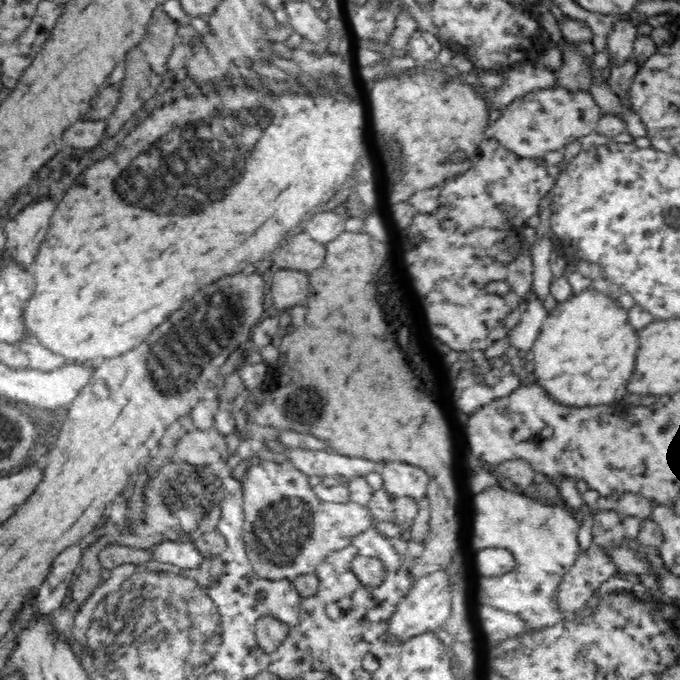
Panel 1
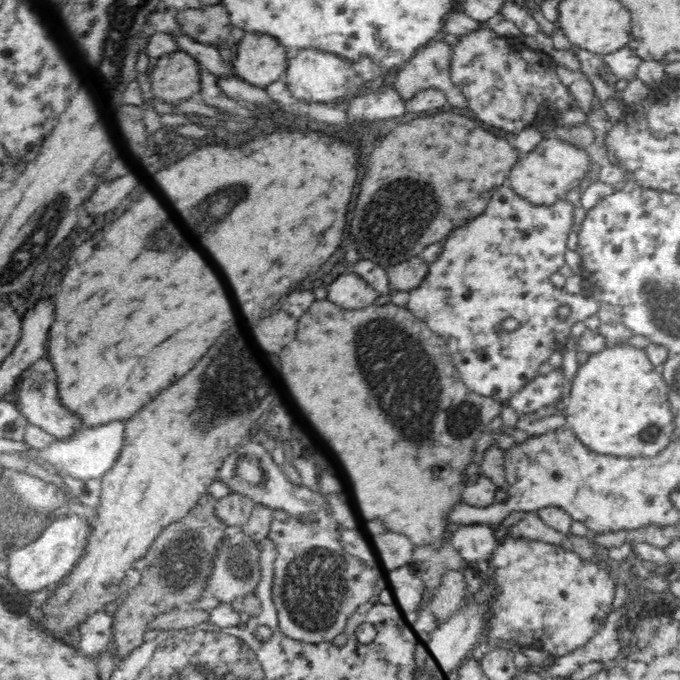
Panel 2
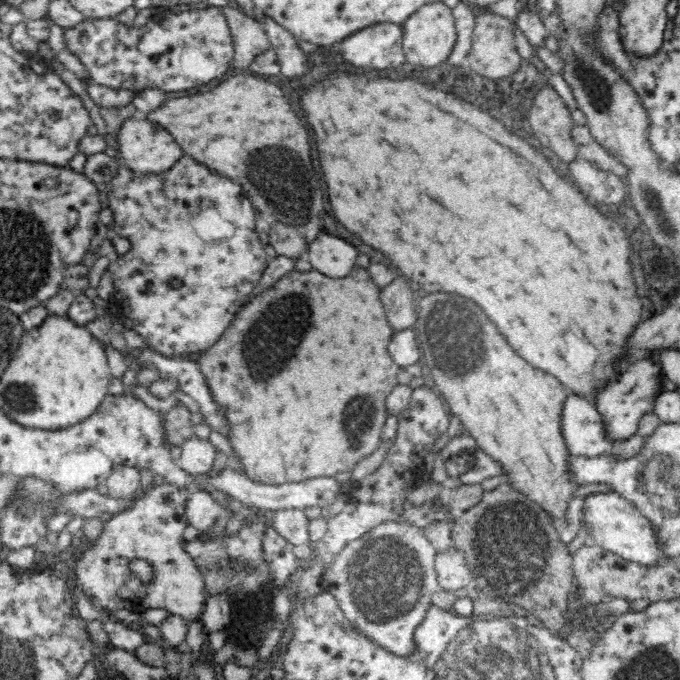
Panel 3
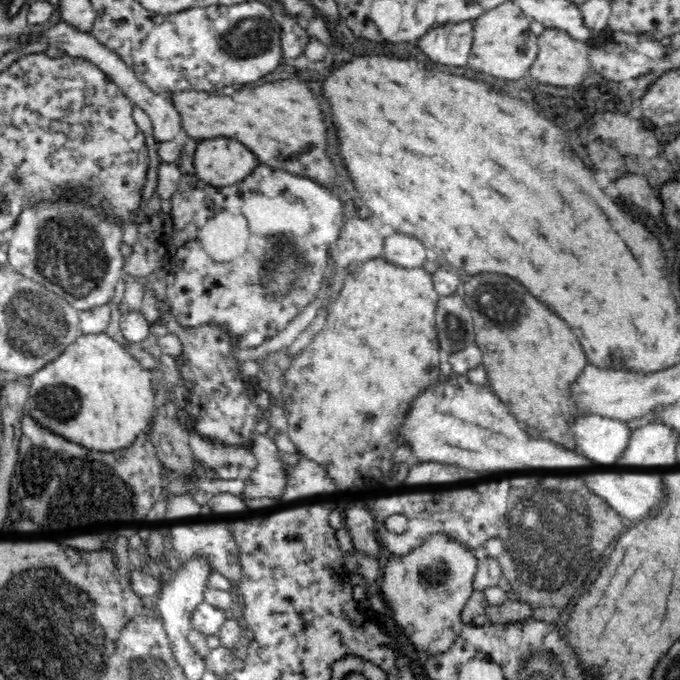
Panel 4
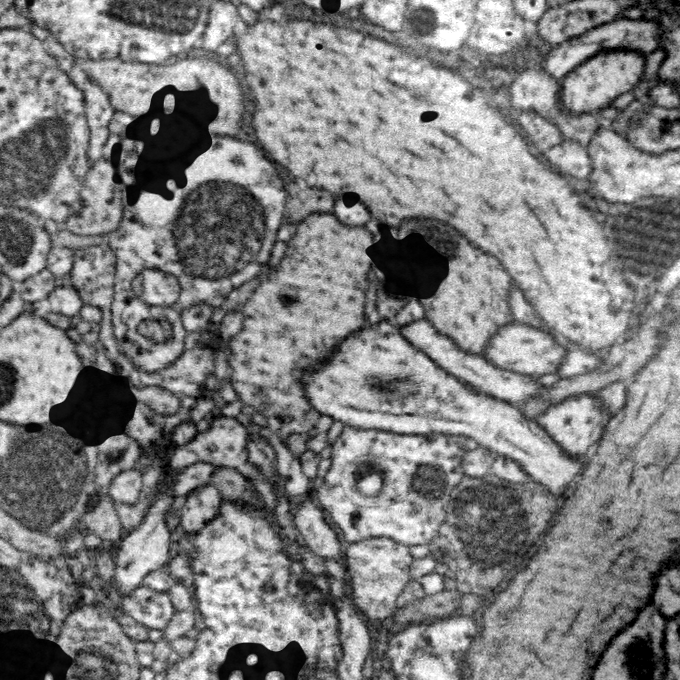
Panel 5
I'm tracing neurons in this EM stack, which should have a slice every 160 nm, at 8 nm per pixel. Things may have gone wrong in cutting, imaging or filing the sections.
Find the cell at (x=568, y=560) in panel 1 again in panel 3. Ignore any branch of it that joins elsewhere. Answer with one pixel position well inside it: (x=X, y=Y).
(x=152, y=530)

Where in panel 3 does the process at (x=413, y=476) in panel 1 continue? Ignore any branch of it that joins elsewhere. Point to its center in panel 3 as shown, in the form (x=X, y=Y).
(x=293, y=525)

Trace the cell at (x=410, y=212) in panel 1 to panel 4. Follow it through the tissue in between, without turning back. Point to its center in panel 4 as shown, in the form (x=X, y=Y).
(x=359, y=240)

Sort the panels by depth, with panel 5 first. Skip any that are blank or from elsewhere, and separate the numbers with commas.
5, 4, 3, 2, 1

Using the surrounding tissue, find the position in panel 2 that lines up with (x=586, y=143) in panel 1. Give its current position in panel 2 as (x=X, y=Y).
(x=600, y=186)

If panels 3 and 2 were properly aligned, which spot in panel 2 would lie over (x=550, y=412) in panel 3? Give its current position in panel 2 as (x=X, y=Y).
(x=141, y=426)

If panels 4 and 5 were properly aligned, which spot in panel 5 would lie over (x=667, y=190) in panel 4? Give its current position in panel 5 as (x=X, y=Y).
(x=601, y=151)

